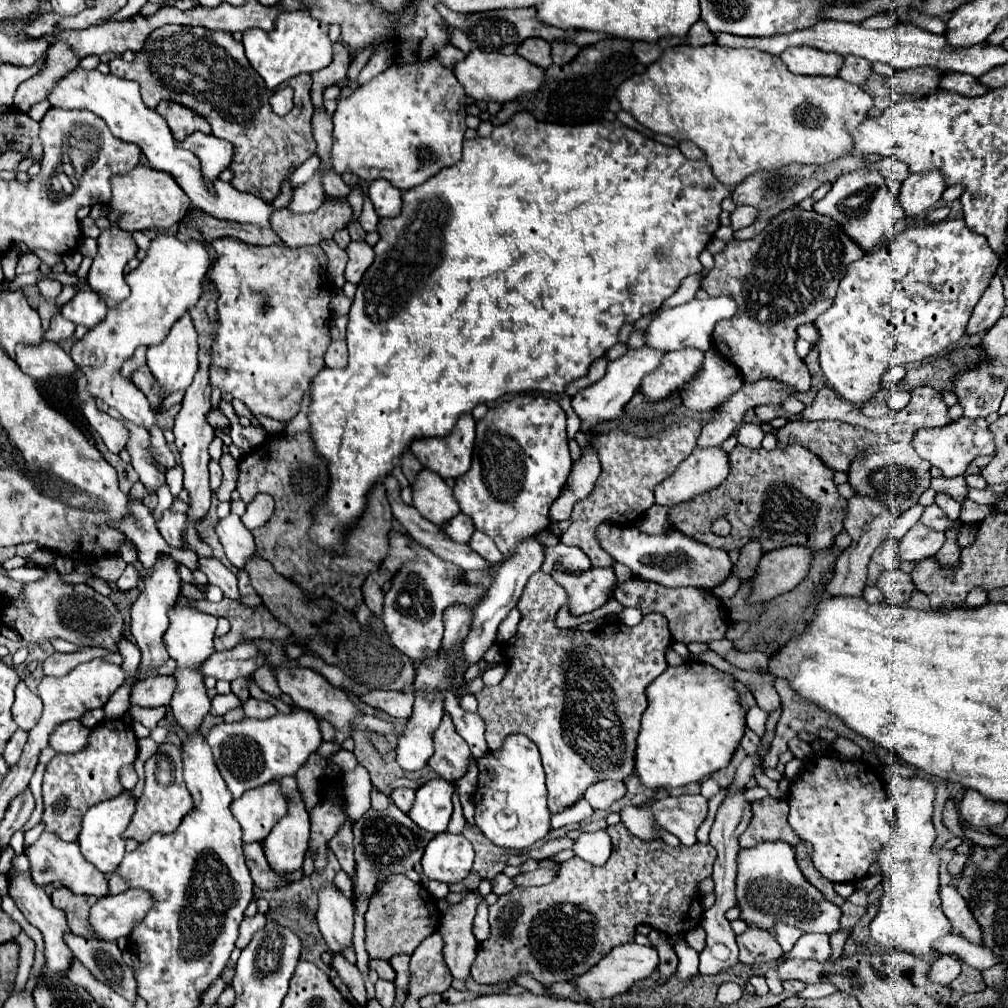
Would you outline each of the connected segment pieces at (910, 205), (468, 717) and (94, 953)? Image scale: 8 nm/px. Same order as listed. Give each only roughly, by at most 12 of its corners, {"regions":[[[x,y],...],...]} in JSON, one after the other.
{"regions":[[[941,172],[911,174],[899,202],[907,216],[933,208],[945,190]],[[453,691],[446,692],[444,709],[457,732],[469,744],[475,760],[489,752],[485,722],[463,710]],[[65,932],[71,952],[127,1000],[137,984],[121,950],[109,940]]]}

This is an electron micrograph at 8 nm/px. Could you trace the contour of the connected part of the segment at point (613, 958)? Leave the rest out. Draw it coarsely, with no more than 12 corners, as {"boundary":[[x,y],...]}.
{"boundary":[[617,946],[571,980],[583,1000],[613,998],[659,966],[653,946]]}

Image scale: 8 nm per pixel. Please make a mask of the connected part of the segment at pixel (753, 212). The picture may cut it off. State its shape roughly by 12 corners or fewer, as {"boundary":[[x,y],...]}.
{"boundary":[[737,206],[731,228],[739,230],[757,220],[757,208]]}

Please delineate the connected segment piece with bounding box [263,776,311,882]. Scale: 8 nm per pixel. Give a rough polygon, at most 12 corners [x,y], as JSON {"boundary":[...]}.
{"boundary":[[293,776],[281,778],[289,814],[263,842],[283,882],[301,870],[309,846],[309,814]]}

